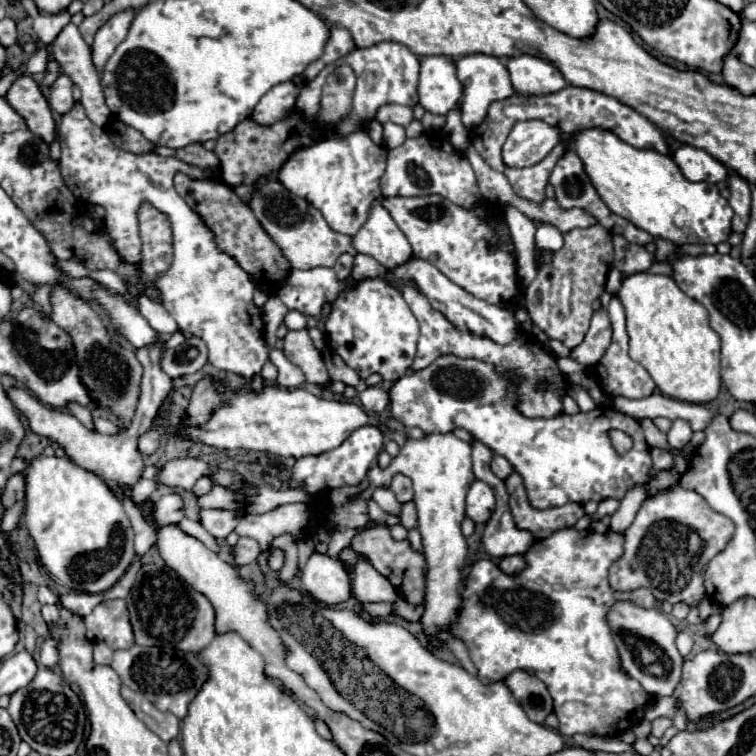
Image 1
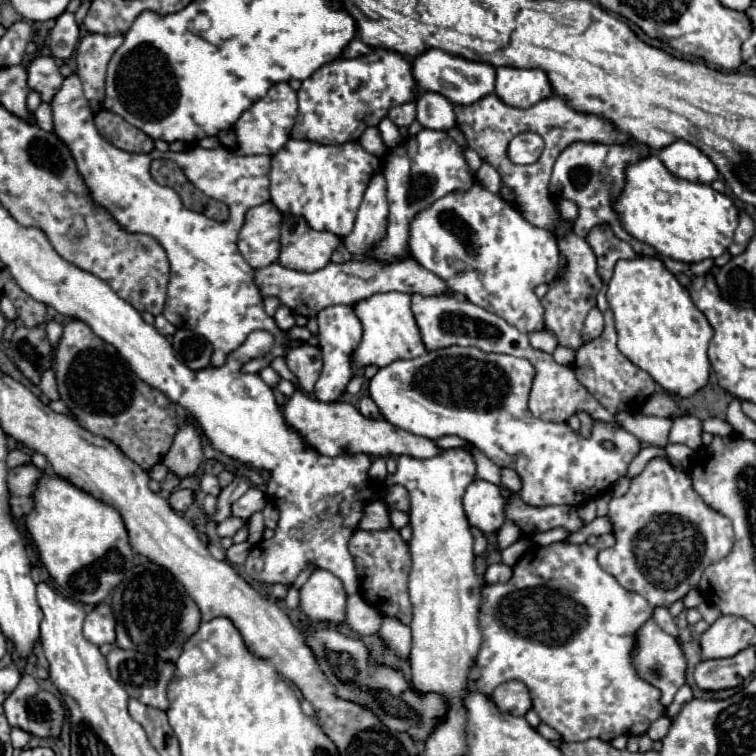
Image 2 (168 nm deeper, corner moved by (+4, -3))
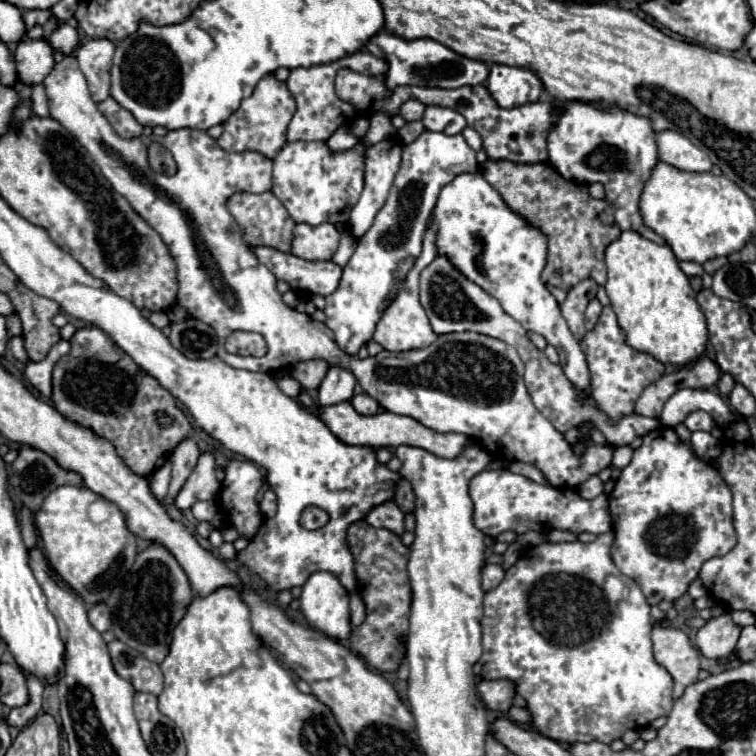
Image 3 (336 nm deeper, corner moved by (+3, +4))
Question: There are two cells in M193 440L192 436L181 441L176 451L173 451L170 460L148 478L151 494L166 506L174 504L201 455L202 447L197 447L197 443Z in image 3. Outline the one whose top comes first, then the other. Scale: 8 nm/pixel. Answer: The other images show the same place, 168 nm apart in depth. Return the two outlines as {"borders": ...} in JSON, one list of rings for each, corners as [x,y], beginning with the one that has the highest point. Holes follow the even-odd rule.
{"borders":[[[[192,436],[181,441],[176,447],[176,451],[173,451],[171,455],[172,477],[167,493],[164,499],[162,499],[162,504],[166,506],[174,504],[178,493],[180,493],[187,479],[189,479],[201,455],[202,447],[197,447],[197,443],[193,440],[194,437]]],[[[167,460],[148,478],[149,489],[157,501],[164,499],[172,477],[172,462]]]]}

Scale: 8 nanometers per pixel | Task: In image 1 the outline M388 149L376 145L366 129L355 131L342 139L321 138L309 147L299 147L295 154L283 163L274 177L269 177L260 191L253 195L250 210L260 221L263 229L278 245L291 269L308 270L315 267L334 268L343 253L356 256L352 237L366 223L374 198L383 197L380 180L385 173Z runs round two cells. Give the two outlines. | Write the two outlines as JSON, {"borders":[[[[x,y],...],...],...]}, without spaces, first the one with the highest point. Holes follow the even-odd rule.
{"borders":[[[[366,129],[342,139],[322,137],[309,147],[299,147],[274,177],[292,195],[316,207],[333,231],[353,237],[366,223],[374,198],[383,197],[380,180],[385,173],[387,153],[386,146],[376,145]]],[[[269,177],[268,183],[253,195],[249,206],[263,229],[280,248],[291,269],[334,268],[336,260],[343,253],[357,255],[352,237],[333,231],[316,207],[311,207],[304,198],[292,195],[277,177]]]]}

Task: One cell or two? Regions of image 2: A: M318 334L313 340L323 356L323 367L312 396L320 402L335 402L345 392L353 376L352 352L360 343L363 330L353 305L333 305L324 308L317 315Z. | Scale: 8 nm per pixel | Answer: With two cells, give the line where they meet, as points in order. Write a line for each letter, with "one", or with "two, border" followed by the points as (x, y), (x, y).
A: one

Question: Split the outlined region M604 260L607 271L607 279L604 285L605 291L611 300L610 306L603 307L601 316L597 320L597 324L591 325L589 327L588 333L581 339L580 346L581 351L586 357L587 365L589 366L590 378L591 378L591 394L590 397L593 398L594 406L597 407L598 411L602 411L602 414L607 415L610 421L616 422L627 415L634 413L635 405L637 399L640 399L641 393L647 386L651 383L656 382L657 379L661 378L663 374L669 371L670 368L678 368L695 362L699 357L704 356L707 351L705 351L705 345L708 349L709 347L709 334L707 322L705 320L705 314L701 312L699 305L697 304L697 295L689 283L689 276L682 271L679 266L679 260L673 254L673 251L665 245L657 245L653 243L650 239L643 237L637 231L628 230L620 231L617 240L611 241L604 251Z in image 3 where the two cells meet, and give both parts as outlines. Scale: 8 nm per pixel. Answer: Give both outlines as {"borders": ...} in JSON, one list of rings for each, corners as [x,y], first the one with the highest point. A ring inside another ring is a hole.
{"borders":[[[[620,231],[617,240],[611,241],[604,251],[607,279],[605,291],[611,300],[610,306],[617,316],[620,328],[626,333],[626,343],[649,353],[657,361],[661,361],[669,368],[678,368],[695,362],[704,356],[705,345],[709,347],[709,334],[705,314],[697,304],[697,295],[689,283],[689,276],[682,271],[679,260],[673,251],[665,245],[657,245],[650,239],[643,237],[637,231]]],[[[611,306],[603,307],[597,324],[589,327],[588,333],[581,339],[581,351],[586,357],[591,378],[591,394],[594,406],[610,421],[616,422],[634,413],[637,399],[651,383],[656,382],[669,367],[655,357],[633,349],[626,343],[624,328],[620,328],[617,316]]]]}

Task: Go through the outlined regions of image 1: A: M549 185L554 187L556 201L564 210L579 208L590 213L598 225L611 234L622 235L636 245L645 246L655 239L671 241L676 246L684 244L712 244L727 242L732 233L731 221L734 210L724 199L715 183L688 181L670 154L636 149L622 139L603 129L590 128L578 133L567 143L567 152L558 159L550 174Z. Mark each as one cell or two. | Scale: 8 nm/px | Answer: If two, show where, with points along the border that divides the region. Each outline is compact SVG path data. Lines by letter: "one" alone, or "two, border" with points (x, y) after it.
A: two, border (567, 150), (573, 151), (583, 162), (584, 170), (603, 202), (615, 214), (655, 238)

